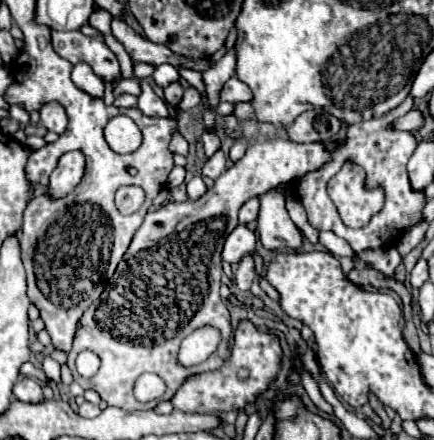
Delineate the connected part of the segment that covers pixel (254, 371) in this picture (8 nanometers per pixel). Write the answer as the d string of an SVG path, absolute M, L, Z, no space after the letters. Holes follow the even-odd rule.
M241 321L241 325L235 331L231 357L223 365L223 371L211 371L211 373L197 373L195 377L189 377L173 395L177 399L177 409L185 413L193 411L205 411L205 413L219 413L219 411L231 411L231 409L243 409L247 403L253 403L271 383L271 379L277 375L281 365L281 347L277 343L277 337L273 333L259 333L259 329L249 323ZM247 369L249 377L239 379L239 371Z

